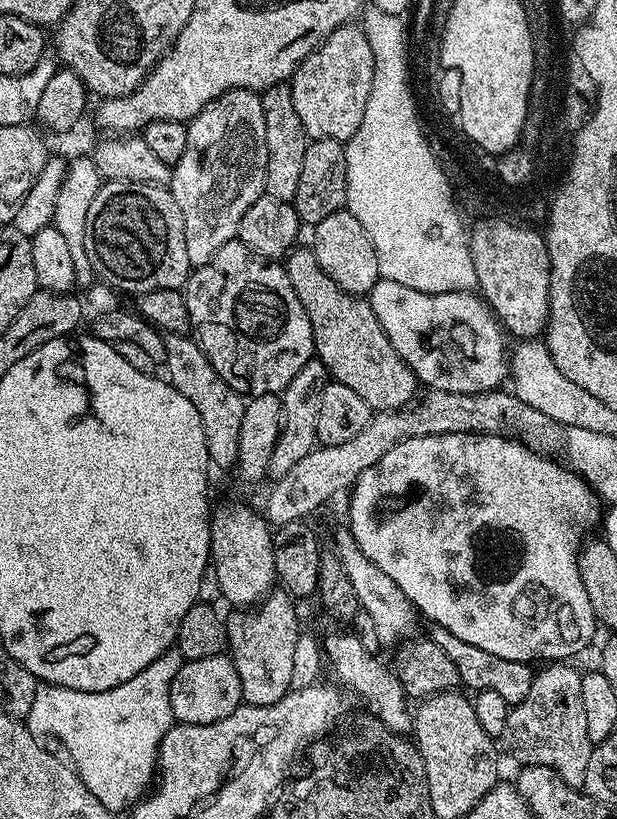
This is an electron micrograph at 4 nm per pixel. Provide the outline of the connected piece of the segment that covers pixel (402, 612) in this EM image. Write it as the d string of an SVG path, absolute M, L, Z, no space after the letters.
M340 526L340 529L337 530L334 548L340 553L340 561L342 566L346 566L346 574L350 578L350 582L354 582L354 590L358 594L360 606L367 614L370 614L370 619L374 622L378 644L384 648L385 646L392 648L399 640L407 641L409 639L407 636L416 628L418 613L406 598L406 594L402 594L398 582L394 582L394 578L382 574L382 570L378 570L378 566L374 566L374 562L370 562L370 558L366 558L362 554L362 550L358 550L347 527Z

